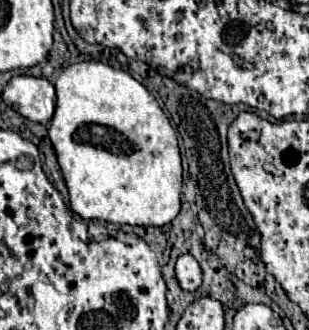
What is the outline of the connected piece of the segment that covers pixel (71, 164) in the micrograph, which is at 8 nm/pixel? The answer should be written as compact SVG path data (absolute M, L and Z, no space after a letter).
M102 62L70 64L54 84L56 112L48 126L62 176L70 192L70 206L84 220L104 220L132 226L164 226L180 212L182 162L178 138L154 96L128 72Z

